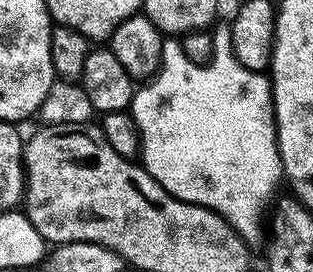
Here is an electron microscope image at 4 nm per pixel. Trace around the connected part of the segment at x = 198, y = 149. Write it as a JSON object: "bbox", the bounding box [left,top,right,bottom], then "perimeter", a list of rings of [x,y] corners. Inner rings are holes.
{"bbox":[129,22,284,245],"perimeter":[[[218,22],[211,32],[213,57],[208,63],[189,61],[178,38],[164,38],[159,72],[136,90],[129,108],[129,114],[135,118],[139,130],[138,158],[157,185],[161,185],[173,197],[216,211],[245,242],[255,245],[259,238],[264,238],[265,216],[276,198],[275,190],[279,183],[281,187],[284,182],[271,80],[264,72],[245,69],[245,65],[237,61],[228,22]]]}

